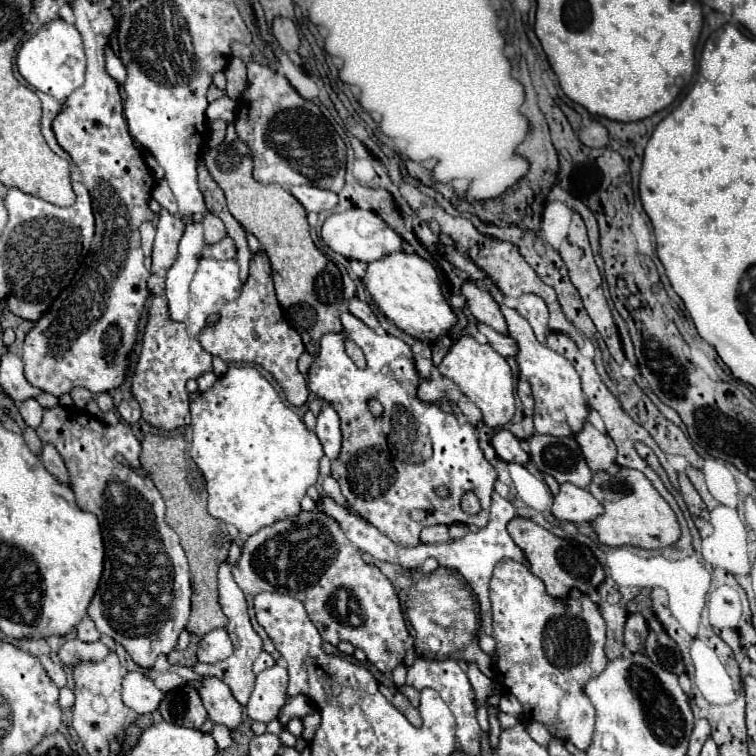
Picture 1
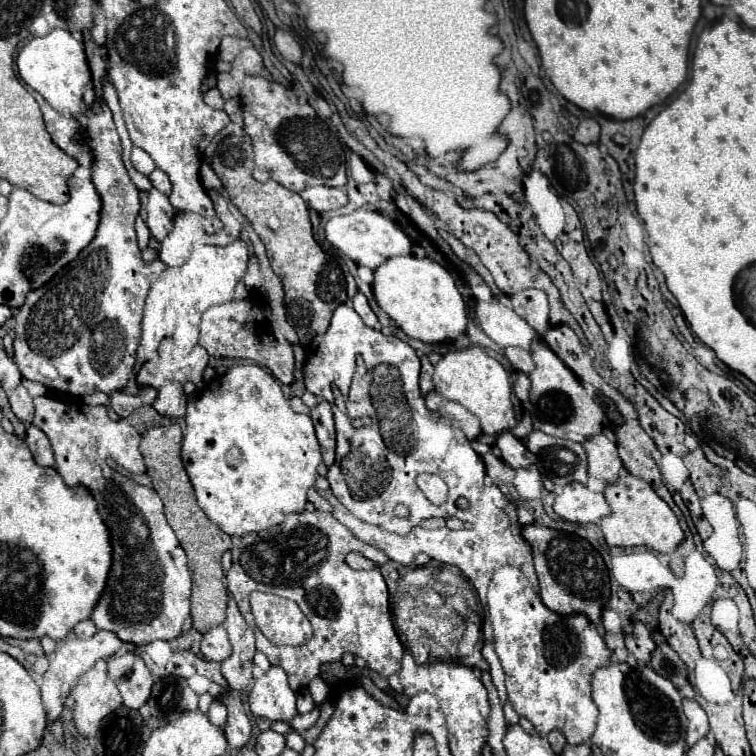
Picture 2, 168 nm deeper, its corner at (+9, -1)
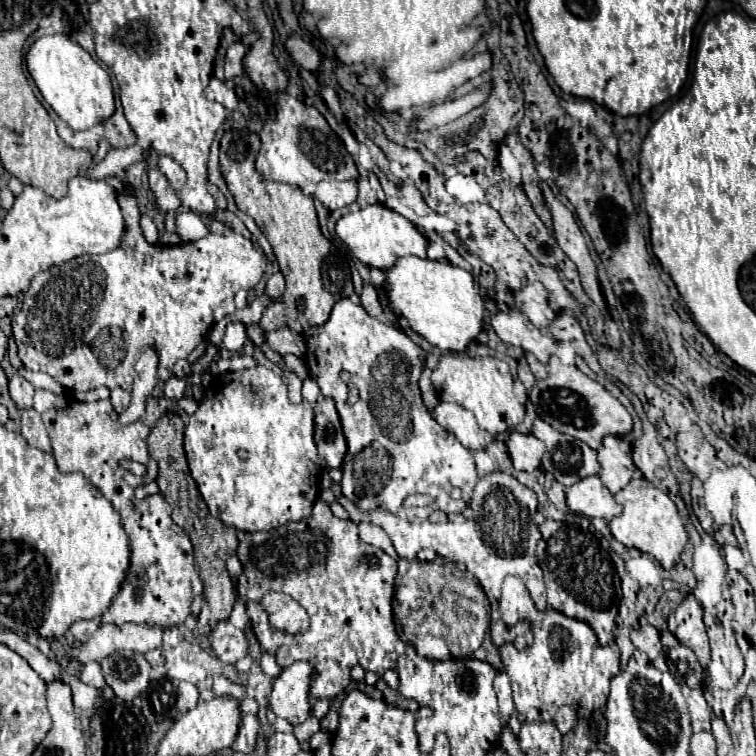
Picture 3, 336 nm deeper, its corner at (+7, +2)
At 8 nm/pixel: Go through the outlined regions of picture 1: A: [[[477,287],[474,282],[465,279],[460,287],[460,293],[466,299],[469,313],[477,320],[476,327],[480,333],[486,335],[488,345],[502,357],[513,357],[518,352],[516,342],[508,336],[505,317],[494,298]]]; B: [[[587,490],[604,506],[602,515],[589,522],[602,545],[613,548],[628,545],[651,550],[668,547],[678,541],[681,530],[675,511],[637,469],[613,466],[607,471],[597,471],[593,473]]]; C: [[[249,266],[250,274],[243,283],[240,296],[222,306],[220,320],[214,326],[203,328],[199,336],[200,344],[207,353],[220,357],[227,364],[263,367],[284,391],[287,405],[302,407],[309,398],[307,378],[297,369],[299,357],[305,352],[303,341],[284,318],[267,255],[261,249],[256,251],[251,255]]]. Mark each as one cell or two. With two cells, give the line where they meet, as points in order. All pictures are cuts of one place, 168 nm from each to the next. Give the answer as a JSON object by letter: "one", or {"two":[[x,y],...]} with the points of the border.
{"A":{"two":[[477,322],[492,328],[507,334]]},"B":"one","C":"one"}

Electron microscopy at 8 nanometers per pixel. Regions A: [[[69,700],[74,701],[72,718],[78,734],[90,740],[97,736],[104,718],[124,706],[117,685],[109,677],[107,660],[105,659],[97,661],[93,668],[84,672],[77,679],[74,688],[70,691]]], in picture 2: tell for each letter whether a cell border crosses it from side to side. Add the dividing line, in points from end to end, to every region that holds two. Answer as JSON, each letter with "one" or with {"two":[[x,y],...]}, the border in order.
{"A":"one"}

